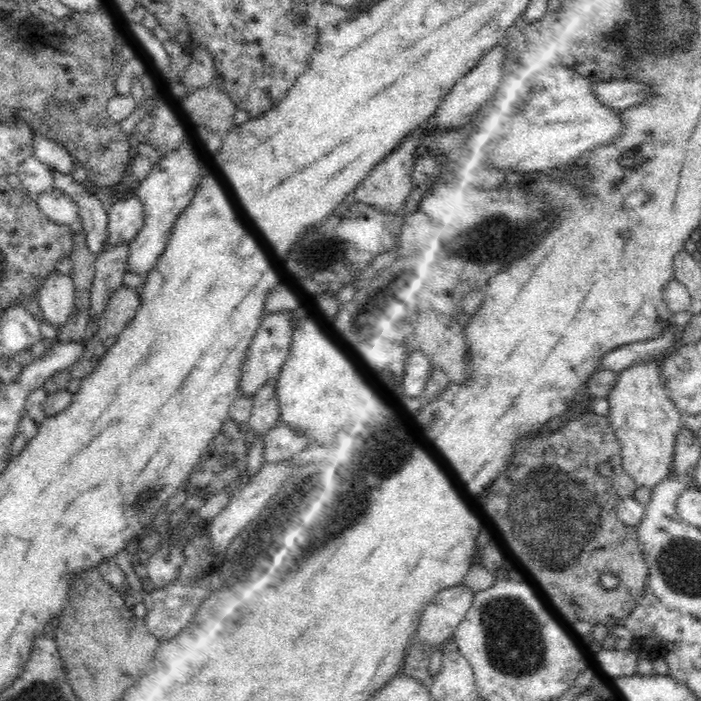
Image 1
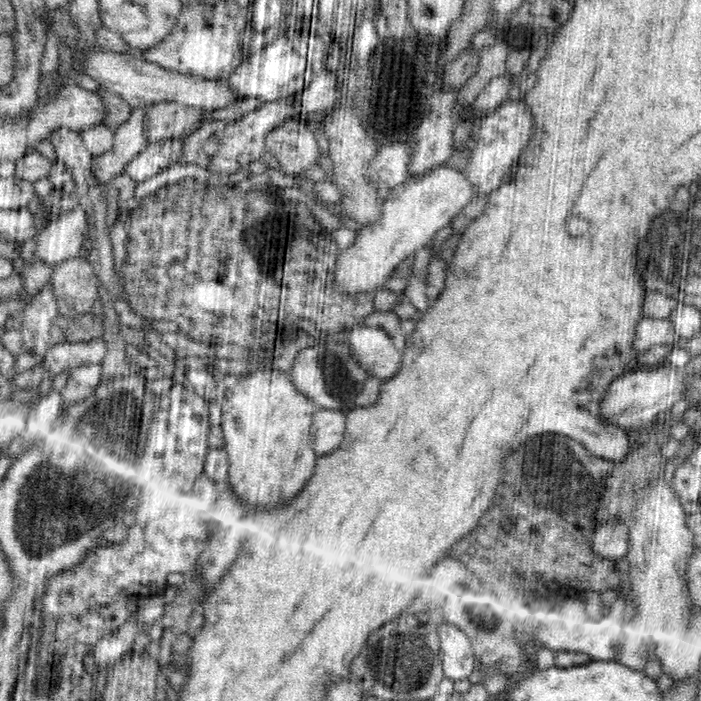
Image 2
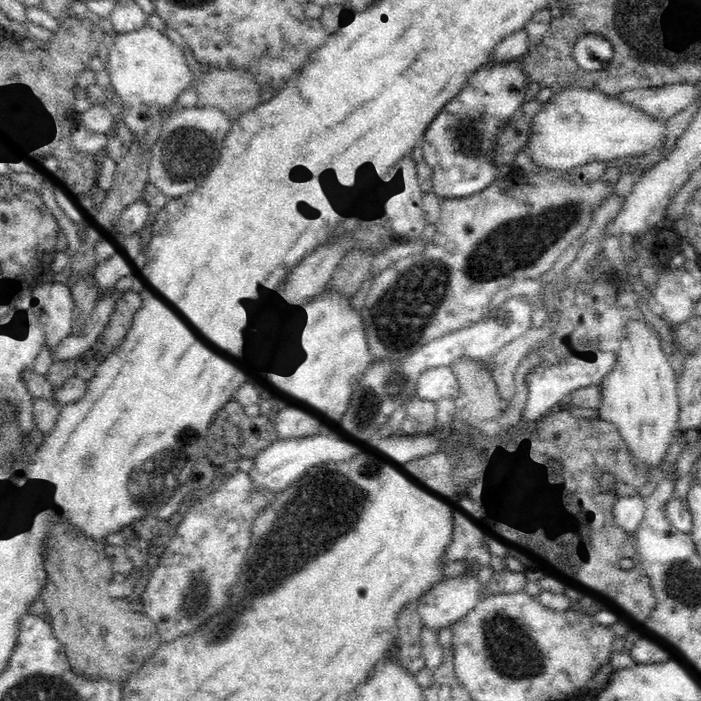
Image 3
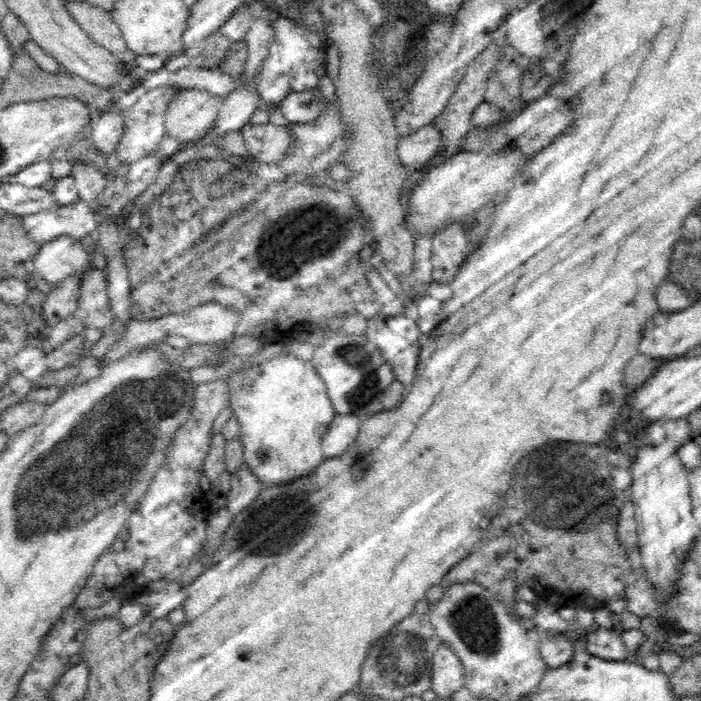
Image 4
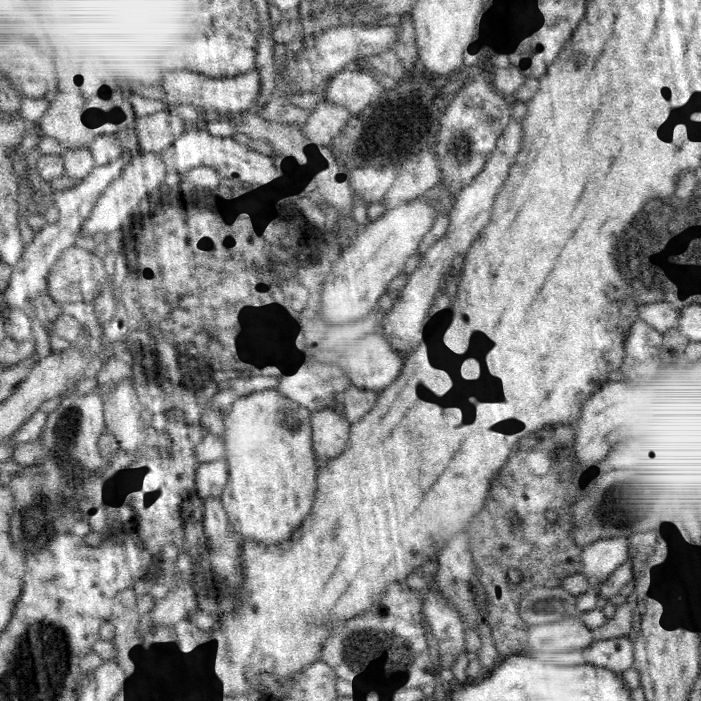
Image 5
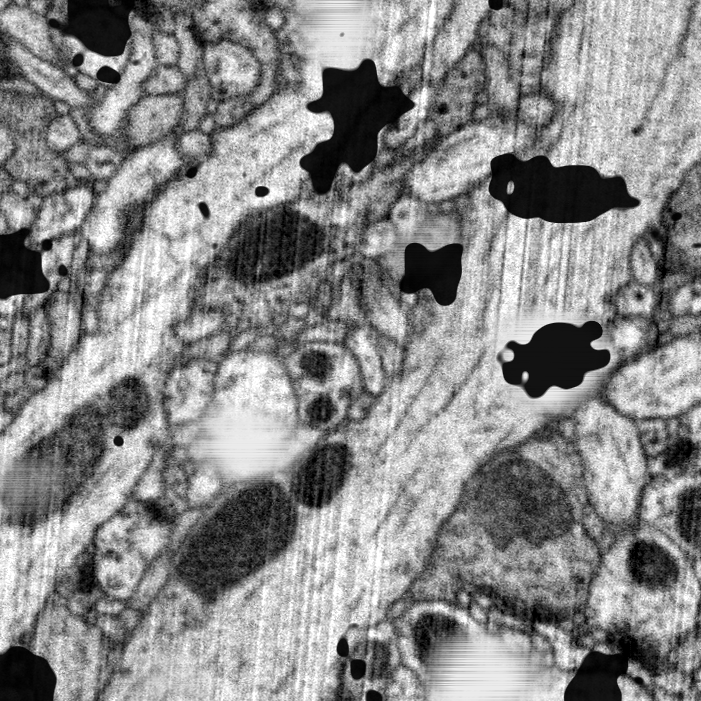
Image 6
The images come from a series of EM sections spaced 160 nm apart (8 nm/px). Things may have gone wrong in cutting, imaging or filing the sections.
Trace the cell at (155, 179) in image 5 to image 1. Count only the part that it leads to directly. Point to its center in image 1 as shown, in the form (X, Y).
(56, 296)

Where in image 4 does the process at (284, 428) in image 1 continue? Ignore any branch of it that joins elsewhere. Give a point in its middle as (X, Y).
(245, 486)

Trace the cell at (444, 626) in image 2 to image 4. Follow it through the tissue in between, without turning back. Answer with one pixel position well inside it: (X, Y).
(447, 678)

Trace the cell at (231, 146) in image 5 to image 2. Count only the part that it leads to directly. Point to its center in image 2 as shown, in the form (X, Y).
(155, 159)

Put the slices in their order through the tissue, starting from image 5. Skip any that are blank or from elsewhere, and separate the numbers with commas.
5, 2, 4, 6, 1, 3

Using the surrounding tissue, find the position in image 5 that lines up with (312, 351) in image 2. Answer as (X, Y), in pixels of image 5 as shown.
(320, 354)

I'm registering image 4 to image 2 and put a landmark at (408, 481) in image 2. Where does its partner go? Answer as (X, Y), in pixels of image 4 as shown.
(416, 484)

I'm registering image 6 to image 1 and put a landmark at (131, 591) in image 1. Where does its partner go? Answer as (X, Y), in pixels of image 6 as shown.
(89, 603)

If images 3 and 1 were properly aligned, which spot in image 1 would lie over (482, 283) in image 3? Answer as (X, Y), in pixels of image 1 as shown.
(481, 277)

